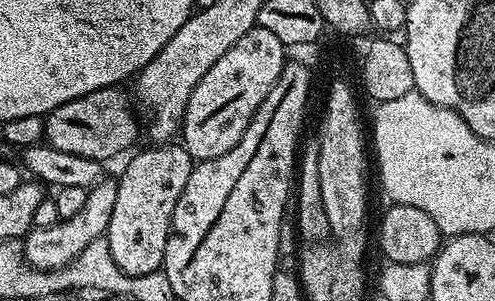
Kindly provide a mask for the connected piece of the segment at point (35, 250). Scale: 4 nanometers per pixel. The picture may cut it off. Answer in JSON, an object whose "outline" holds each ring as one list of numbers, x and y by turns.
{"outline":[[115,178,98,180,92,188,87,189,85,206,78,214,73,214,73,218,59,219,53,226,32,228,22,239,26,263,31,268,52,272,73,262,73,258,77,258,77,254,81,254,85,246,89,246,89,242,100,239,106,233,109,218,113,218,113,205,117,202,118,185,119,181]]}

